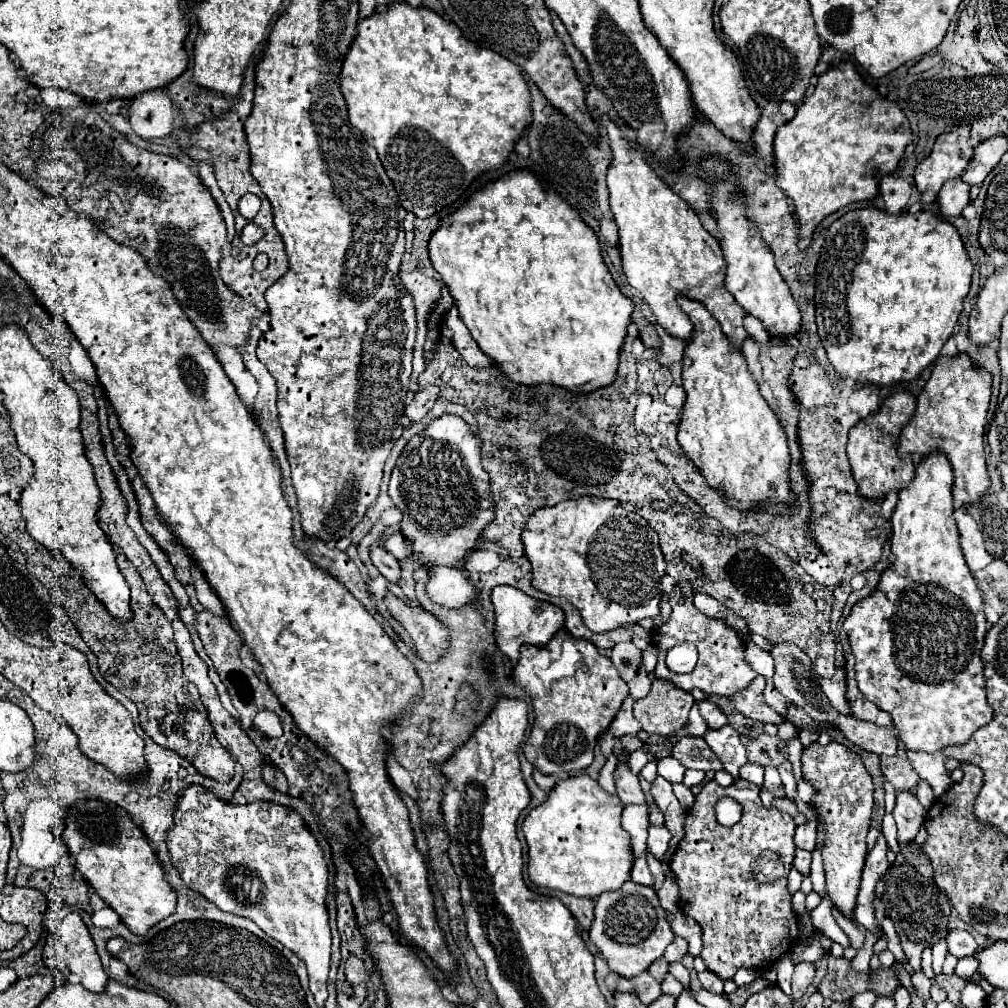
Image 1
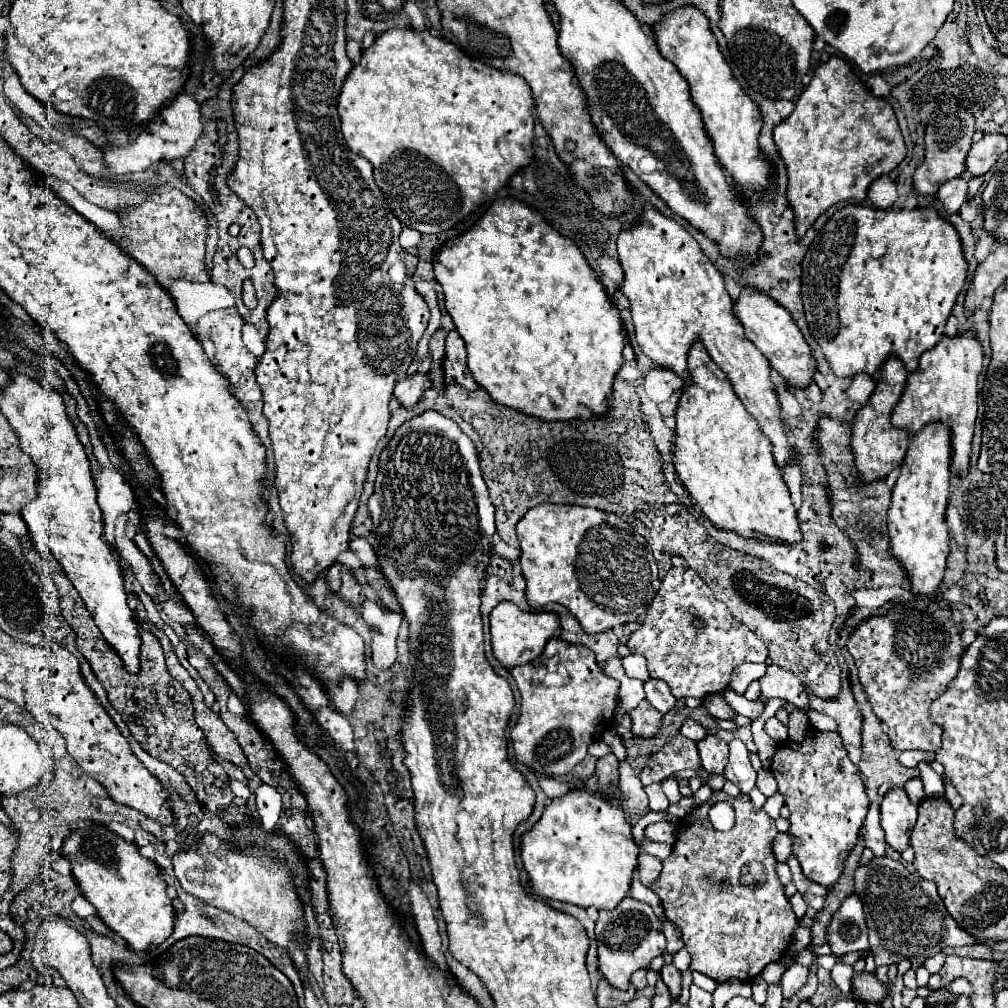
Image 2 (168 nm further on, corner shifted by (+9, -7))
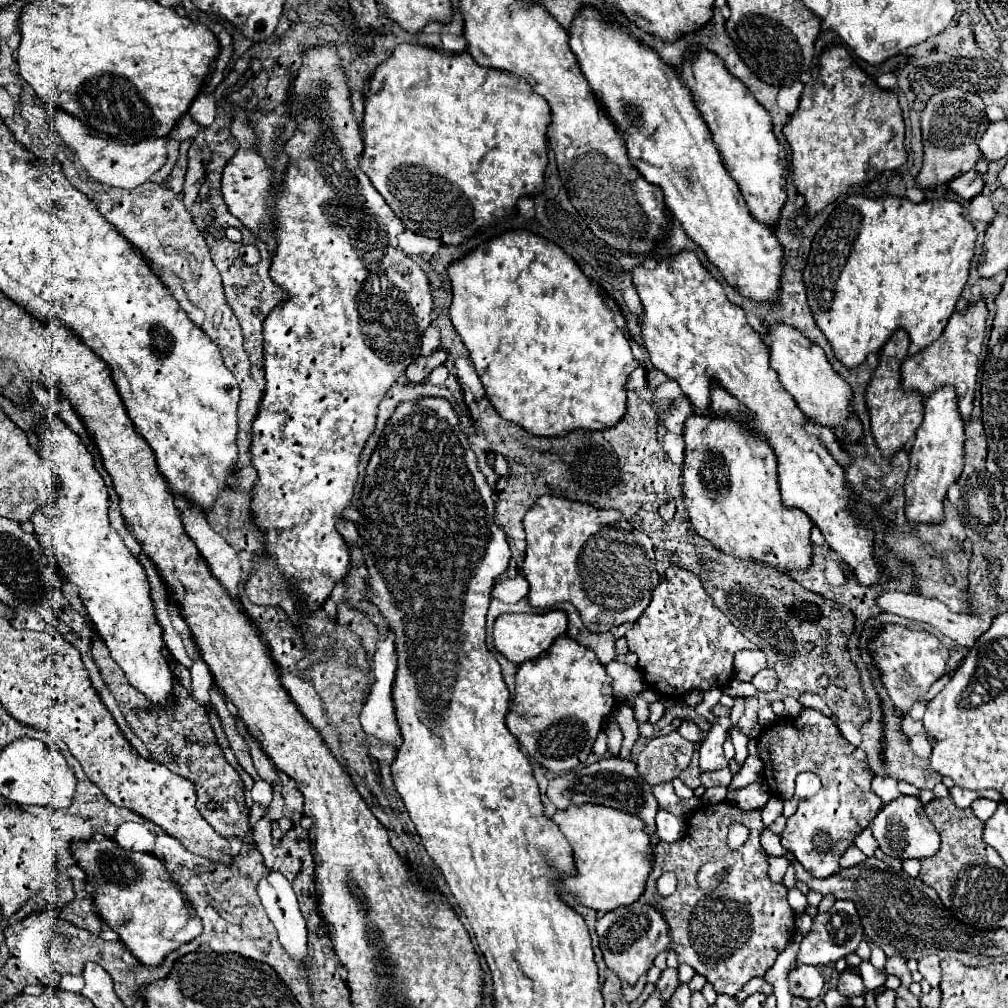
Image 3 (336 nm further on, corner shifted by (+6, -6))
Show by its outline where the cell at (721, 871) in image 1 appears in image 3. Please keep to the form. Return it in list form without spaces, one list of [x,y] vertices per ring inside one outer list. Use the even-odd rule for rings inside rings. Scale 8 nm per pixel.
[[[726,801],[702,805],[688,817],[688,831],[682,841],[658,843],[656,867],[652,867],[648,875],[644,897],[650,905],[662,905],[672,935],[672,949],[678,953],[678,961],[688,963],[696,973],[704,975],[714,985],[716,993],[736,995],[752,977],[764,977],[764,973],[772,967],[772,961],[776,961],[778,953],[784,951],[786,943],[794,935],[794,911],[786,901],[788,889],[768,877],[768,855],[760,845],[762,831],[762,809],[742,811]],[[732,823],[742,823],[750,829],[748,841],[738,849],[728,847],[728,829]],[[664,871],[674,871],[678,877],[678,887],[668,897],[658,895],[656,891],[656,879]]]

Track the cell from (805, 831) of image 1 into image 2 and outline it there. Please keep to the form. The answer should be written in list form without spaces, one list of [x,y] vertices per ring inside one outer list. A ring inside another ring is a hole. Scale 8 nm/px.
[[[777,834],[771,842],[771,848],[777,862],[787,862],[787,858],[791,856],[791,838],[785,834]]]

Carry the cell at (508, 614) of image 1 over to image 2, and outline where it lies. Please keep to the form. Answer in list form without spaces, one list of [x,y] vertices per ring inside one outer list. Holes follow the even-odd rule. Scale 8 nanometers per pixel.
[[[509,602],[497,604],[491,612],[493,654],[507,668],[533,662],[537,656],[541,656],[547,640],[553,638],[557,632],[559,632],[559,614],[555,612],[523,612]]]

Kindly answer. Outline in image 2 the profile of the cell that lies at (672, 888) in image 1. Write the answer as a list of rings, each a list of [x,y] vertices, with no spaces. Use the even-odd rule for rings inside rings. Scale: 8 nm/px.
[[[639,854],[639,880],[649,886],[653,880],[657,880],[661,872],[661,866],[659,866],[659,860],[649,856],[649,854]]]

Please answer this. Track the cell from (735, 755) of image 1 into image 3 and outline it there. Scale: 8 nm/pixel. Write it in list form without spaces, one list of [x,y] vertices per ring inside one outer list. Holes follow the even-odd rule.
[[[718,718],[716,723],[712,723],[710,733],[702,741],[698,753],[700,753],[700,769],[702,771],[714,771],[714,769],[724,769],[728,767],[728,759],[724,757],[722,745],[726,741],[726,729],[730,729],[732,723],[730,718]]]

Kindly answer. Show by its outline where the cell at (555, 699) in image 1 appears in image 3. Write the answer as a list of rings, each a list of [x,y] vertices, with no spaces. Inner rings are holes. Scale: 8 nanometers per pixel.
[[[562,635],[544,655],[518,667],[516,695],[506,715],[506,725],[528,757],[552,773],[562,773],[586,761],[596,735],[602,731],[614,707],[612,679],[606,675],[596,653]]]

